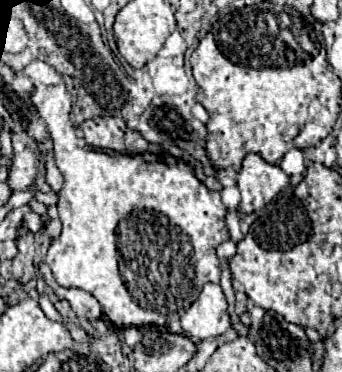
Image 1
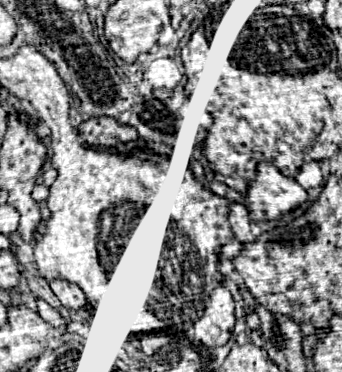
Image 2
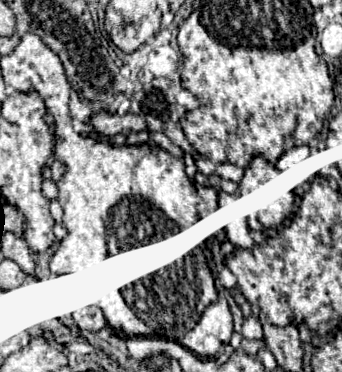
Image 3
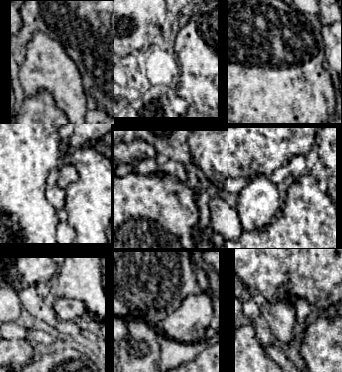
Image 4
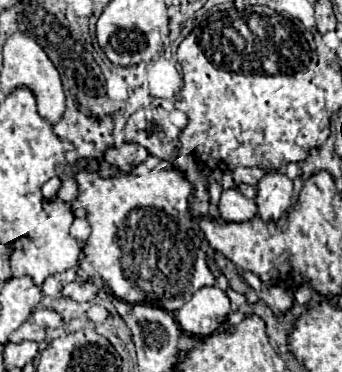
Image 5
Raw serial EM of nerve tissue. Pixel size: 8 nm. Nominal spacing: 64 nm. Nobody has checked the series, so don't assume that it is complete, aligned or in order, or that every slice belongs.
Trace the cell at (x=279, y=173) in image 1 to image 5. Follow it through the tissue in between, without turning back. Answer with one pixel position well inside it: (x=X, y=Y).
(x=275, y=193)

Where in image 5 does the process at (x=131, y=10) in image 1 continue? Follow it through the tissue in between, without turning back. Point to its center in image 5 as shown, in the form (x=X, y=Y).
(x=129, y=31)

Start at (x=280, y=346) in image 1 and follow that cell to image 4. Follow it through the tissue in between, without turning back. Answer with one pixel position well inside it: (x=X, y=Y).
(x=281, y=317)

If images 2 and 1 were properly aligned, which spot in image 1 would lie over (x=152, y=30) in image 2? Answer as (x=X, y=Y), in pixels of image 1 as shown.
(x=158, y=34)

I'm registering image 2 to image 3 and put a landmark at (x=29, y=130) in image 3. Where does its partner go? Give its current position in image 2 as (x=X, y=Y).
(x=32, y=141)

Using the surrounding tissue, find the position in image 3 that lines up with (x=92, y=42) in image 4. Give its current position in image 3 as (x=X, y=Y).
(x=77, y=33)

